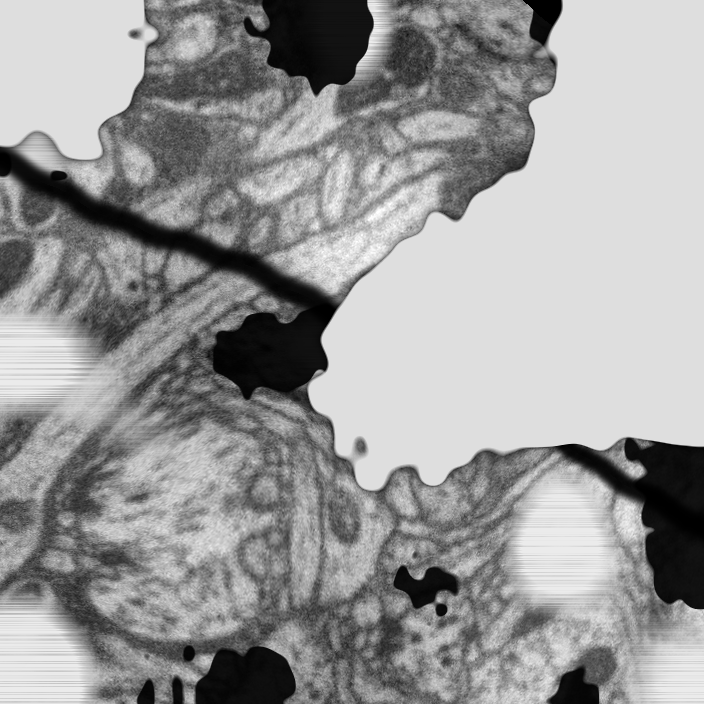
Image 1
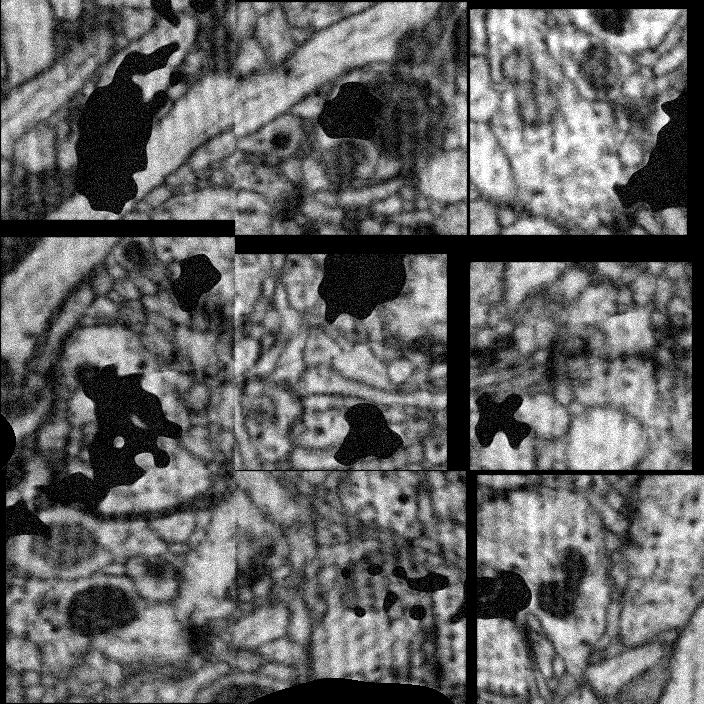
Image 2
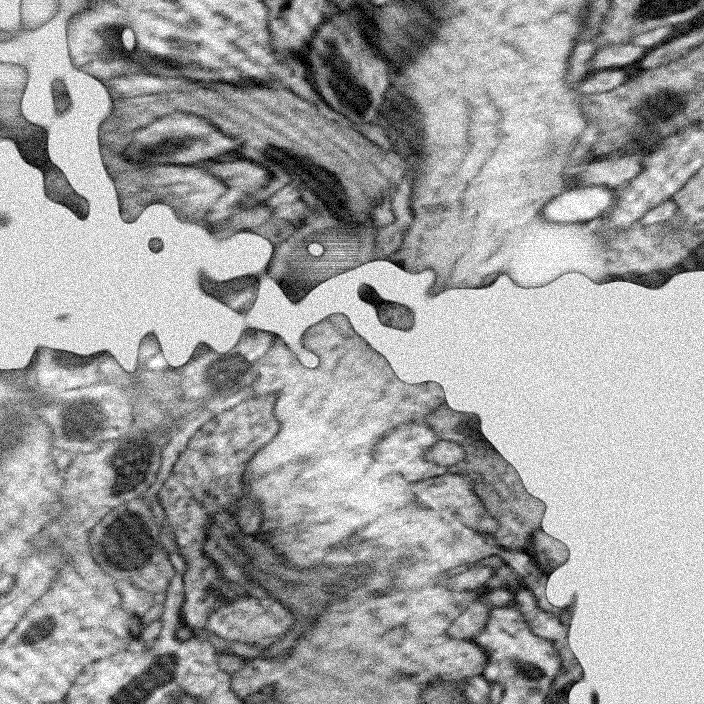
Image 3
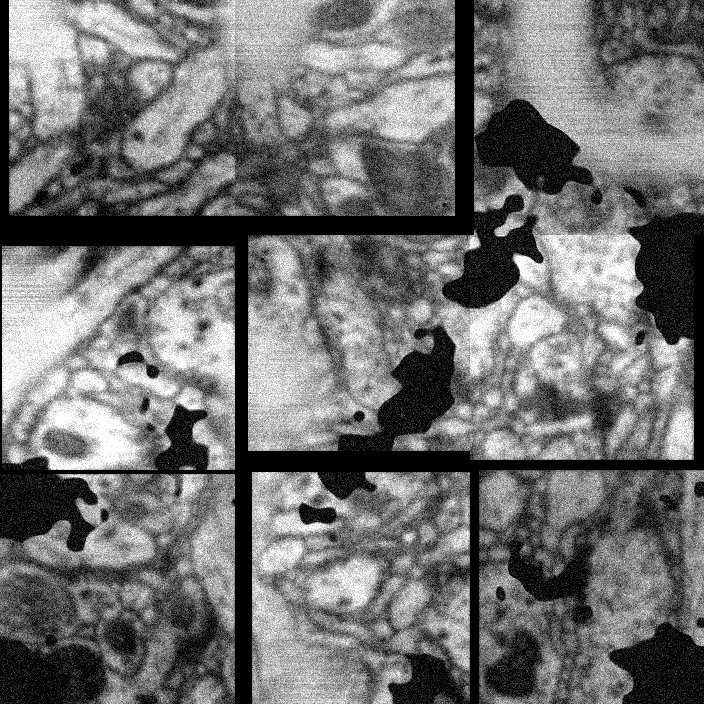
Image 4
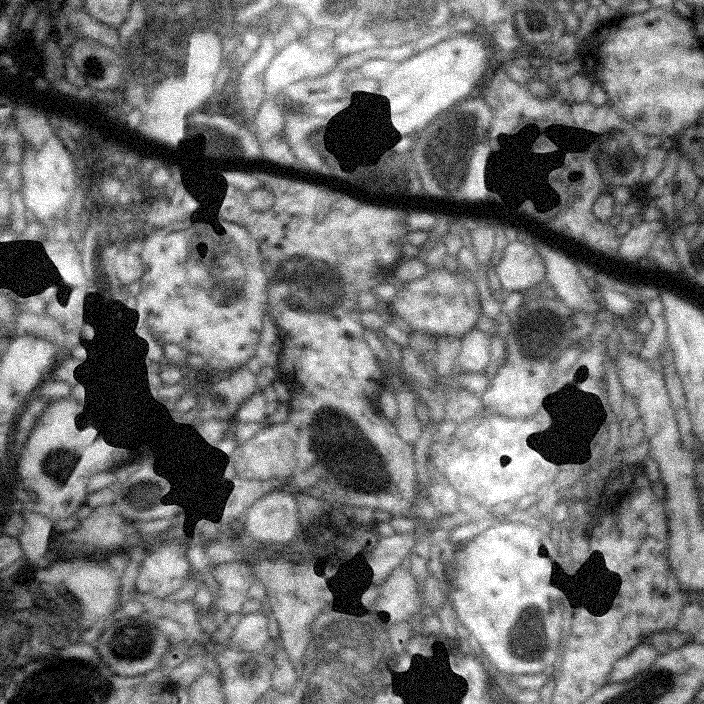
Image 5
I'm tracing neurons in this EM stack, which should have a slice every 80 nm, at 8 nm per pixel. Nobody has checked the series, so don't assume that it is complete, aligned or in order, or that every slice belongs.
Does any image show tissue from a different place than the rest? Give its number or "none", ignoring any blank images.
3

